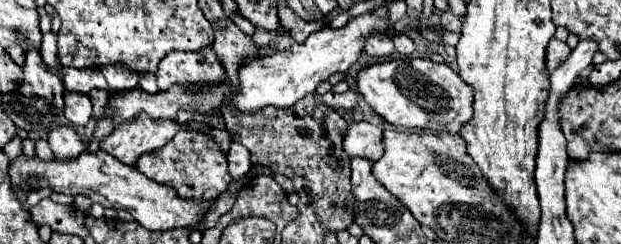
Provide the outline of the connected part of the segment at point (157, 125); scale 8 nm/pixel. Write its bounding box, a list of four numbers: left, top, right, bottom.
[99,116,187,166]

